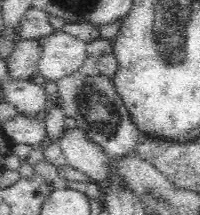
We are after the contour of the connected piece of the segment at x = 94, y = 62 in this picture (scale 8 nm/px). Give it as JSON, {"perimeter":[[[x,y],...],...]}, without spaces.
{"perimeter":[[[101,39],[87,44],[86,58],[83,65],[71,75],[57,82],[60,103],[65,117],[75,126],[81,128],[93,143],[101,145],[110,159],[123,159],[134,151],[140,131],[131,121],[131,114],[114,87],[113,79],[101,75],[98,63],[99,57],[111,53],[113,39]]]}

